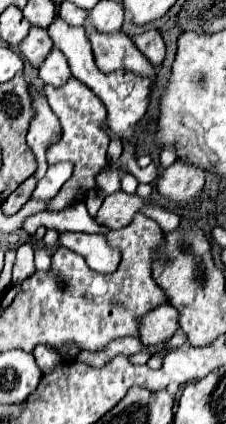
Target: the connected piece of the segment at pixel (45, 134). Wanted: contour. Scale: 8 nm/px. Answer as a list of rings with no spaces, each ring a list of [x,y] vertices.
[[[30,87],[30,93],[32,93],[36,117],[32,119],[32,125],[30,125],[30,131],[28,131],[28,145],[34,151],[36,161],[38,161],[36,179],[42,179],[46,169],[48,169],[46,147],[58,143],[58,139],[60,139],[60,123],[58,123],[56,115],[50,111],[50,107],[46,103],[46,97],[36,93],[34,87]]]

